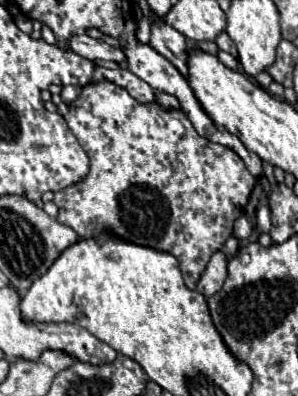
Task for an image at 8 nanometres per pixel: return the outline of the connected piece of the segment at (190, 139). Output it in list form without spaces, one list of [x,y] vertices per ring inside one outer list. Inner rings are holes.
[[[101,81],[101,83],[91,83],[91,85],[85,85],[79,99],[75,103],[69,105],[69,113],[65,115],[65,121],[69,125],[69,129],[73,131],[73,135],[79,139],[79,143],[83,145],[85,153],[89,155],[89,161],[91,161],[91,171],[89,175],[77,183],[77,185],[71,185],[63,191],[57,191],[55,193],[55,205],[59,207],[59,215],[57,215],[57,221],[63,223],[63,225],[69,225],[77,235],[81,237],[93,237],[97,233],[101,233],[103,229],[111,229],[115,235],[131,241],[131,243],[137,243],[137,245],[147,245],[147,247],[153,247],[153,249],[161,249],[161,251],[167,251],[171,255],[175,255],[179,259],[179,269],[183,273],[183,279],[185,279],[185,285],[189,289],[195,289],[201,273],[205,271],[207,263],[209,263],[209,257],[219,251],[223,247],[223,243],[231,237],[233,233],[233,223],[235,219],[243,213],[243,207],[247,205],[249,201],[249,195],[255,187],[255,177],[249,173],[249,169],[245,167],[243,159],[231,151],[229,147],[223,147],[223,145],[217,145],[205,137],[199,137],[197,131],[193,129],[191,121],[187,119],[187,115],[181,111],[181,109],[175,109],[175,111],[165,111],[161,109],[157,103],[137,103],[125,89],[109,83],[109,81]]]

